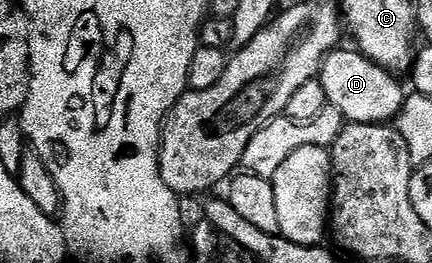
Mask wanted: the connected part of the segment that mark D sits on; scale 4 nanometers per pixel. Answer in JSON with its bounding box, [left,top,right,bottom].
[318,47,406,124]

